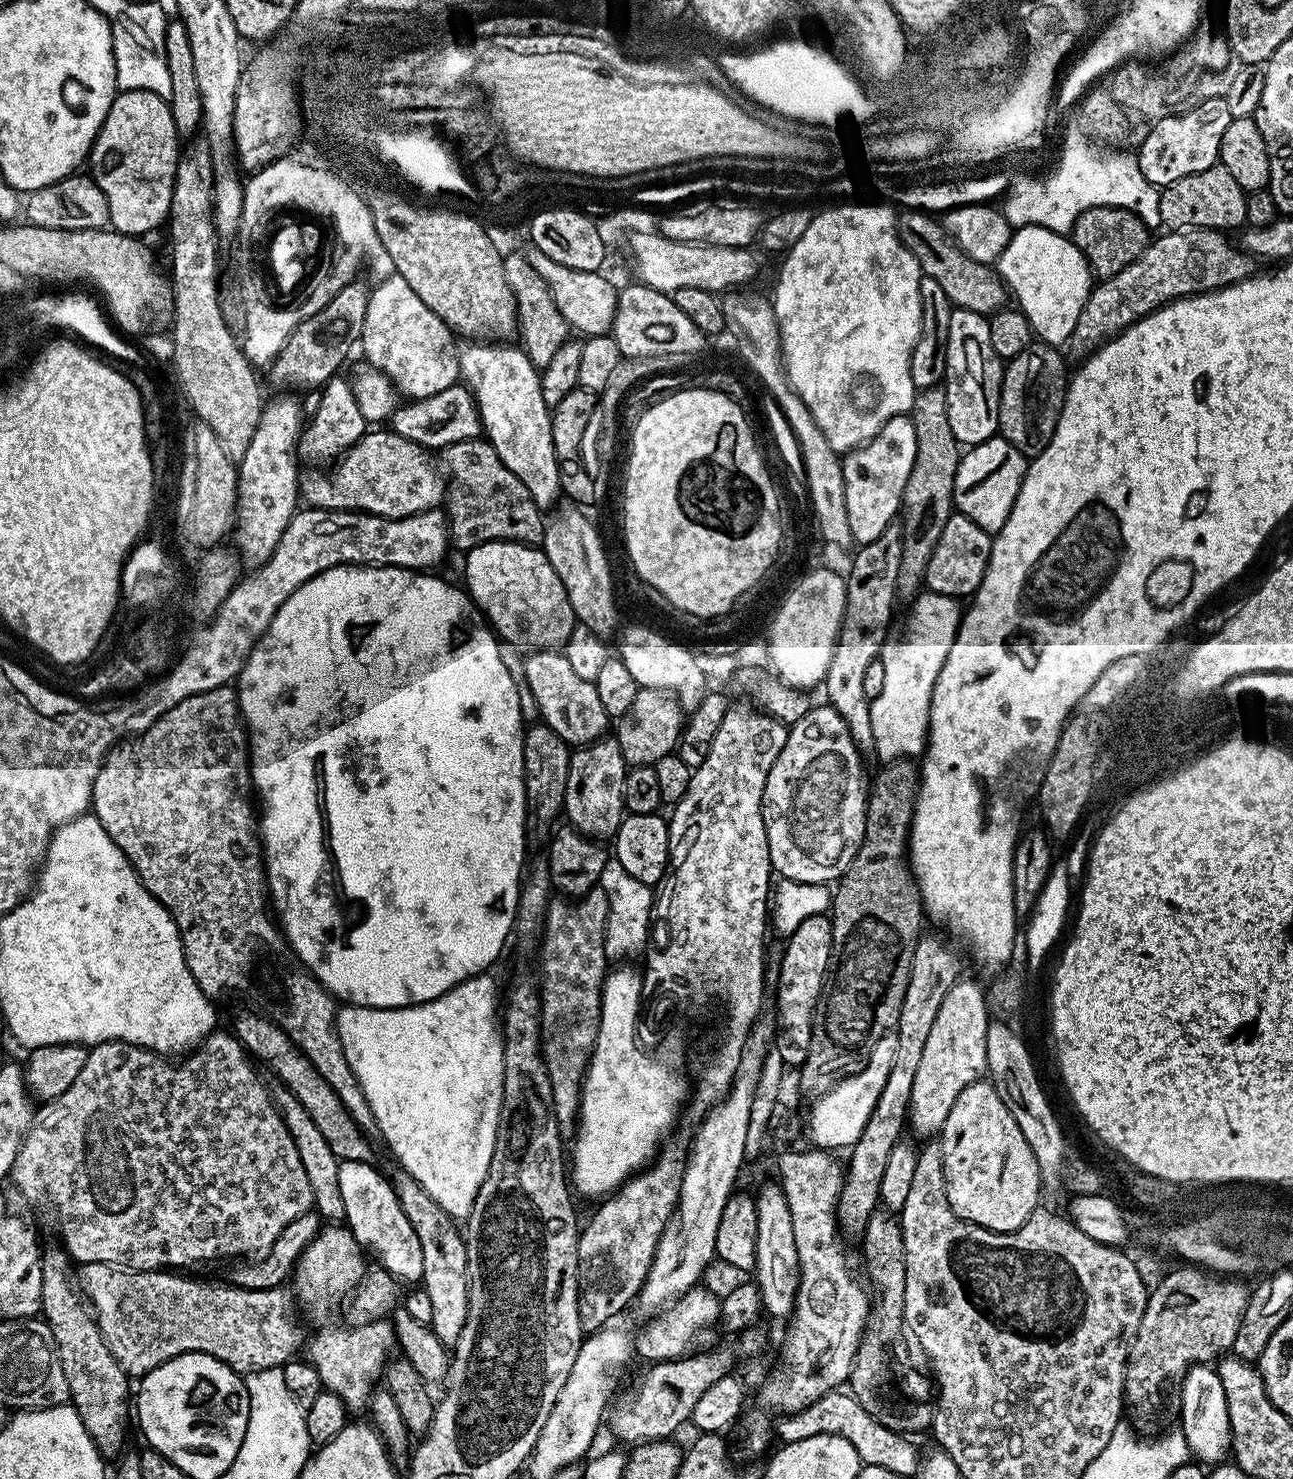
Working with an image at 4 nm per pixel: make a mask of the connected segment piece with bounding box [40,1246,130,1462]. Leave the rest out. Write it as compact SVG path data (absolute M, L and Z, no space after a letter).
M45 1247L41 1255L42 1292L41 1308L43 1319L50 1326L54 1334L54 1342L58 1350L58 1358L62 1362L62 1370L66 1374L68 1383L68 1395L70 1403L76 1409L76 1413L82 1418L82 1426L90 1434L94 1446L99 1450L105 1461L112 1462L125 1451L124 1439L128 1436L128 1416L130 1420L130 1392L128 1396L128 1373L118 1366L114 1354L110 1354L110 1346L102 1338L102 1330L96 1324L95 1315L86 1303L77 1281L74 1279L74 1264L63 1247Z

